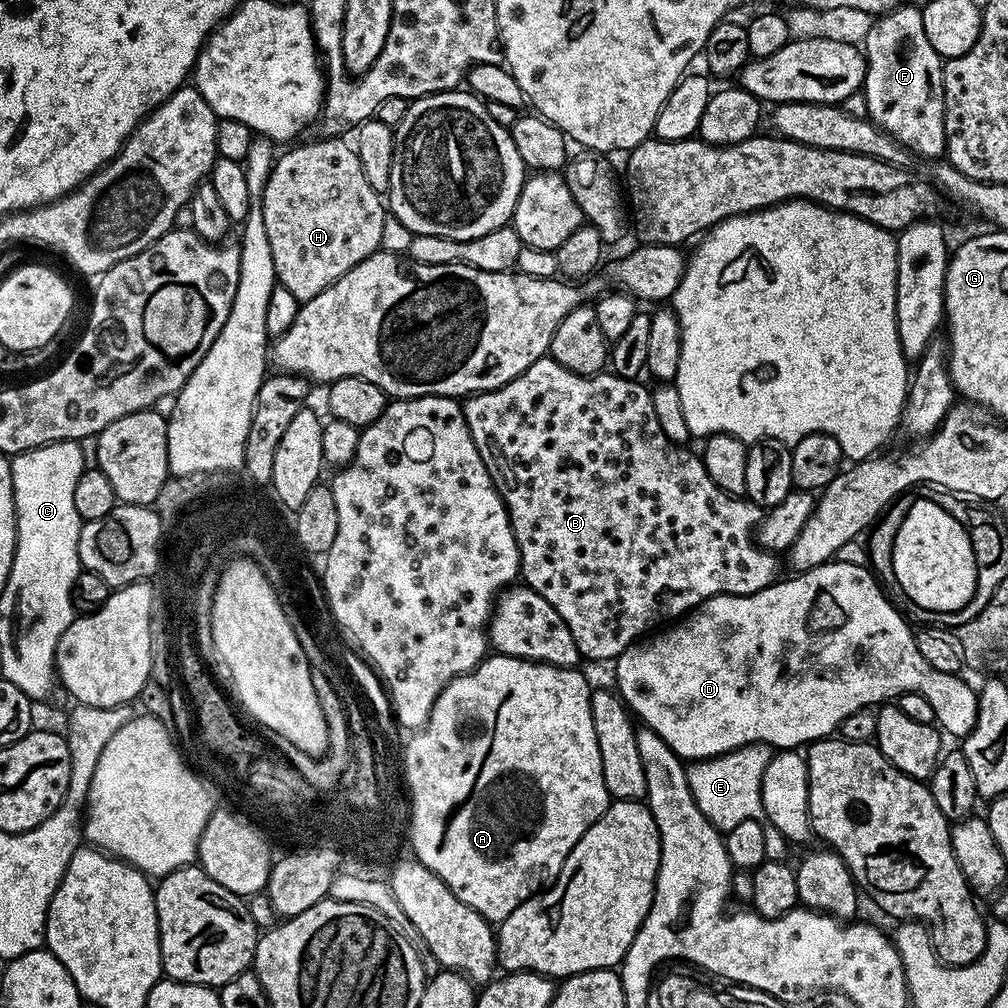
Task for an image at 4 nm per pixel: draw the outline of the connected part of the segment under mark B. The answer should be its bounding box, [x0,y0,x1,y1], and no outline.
[462,354,781,661]

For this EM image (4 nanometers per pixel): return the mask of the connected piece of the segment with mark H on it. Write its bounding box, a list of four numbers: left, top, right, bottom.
[258,138,386,302]

